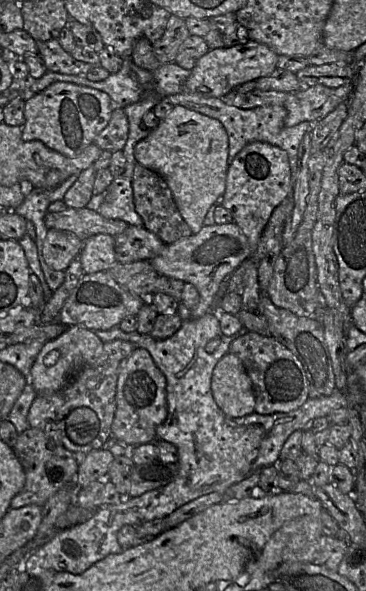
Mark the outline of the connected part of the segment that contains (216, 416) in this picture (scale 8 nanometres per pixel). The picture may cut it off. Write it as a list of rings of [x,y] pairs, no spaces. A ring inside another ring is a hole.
[[[212,310],[202,317],[183,321],[182,326],[172,336],[165,339],[156,339],[150,334],[138,332],[126,333],[119,326],[108,330],[92,330],[101,339],[109,342],[124,340],[135,345],[136,348],[146,349],[156,366],[166,378],[167,417],[156,429],[157,440],[163,440],[174,444],[178,450],[179,471],[177,476],[167,485],[148,491],[137,497],[124,496],[124,499],[115,505],[107,505],[95,511],[94,515],[84,523],[77,524],[68,529],[58,531],[53,538],[43,546],[30,553],[22,563],[22,571],[33,573],[45,570],[82,574],[96,562],[110,554],[120,553],[124,548],[118,542],[118,532],[124,525],[138,527],[145,522],[165,518],[182,505],[213,492],[223,493],[229,486],[240,482],[264,467],[276,465],[280,460],[280,453],[289,436],[297,431],[306,429],[309,424],[319,417],[327,417],[331,412],[349,407],[345,392],[336,390],[326,397],[309,398],[301,407],[291,412],[280,412],[269,415],[252,414],[243,417],[229,417],[216,404],[211,380],[213,370],[218,361],[229,352],[233,341],[247,334],[249,330],[242,328],[234,335],[226,336],[220,328],[217,310]],[[215,338],[220,339],[219,346],[212,353],[206,351],[207,343]]]

